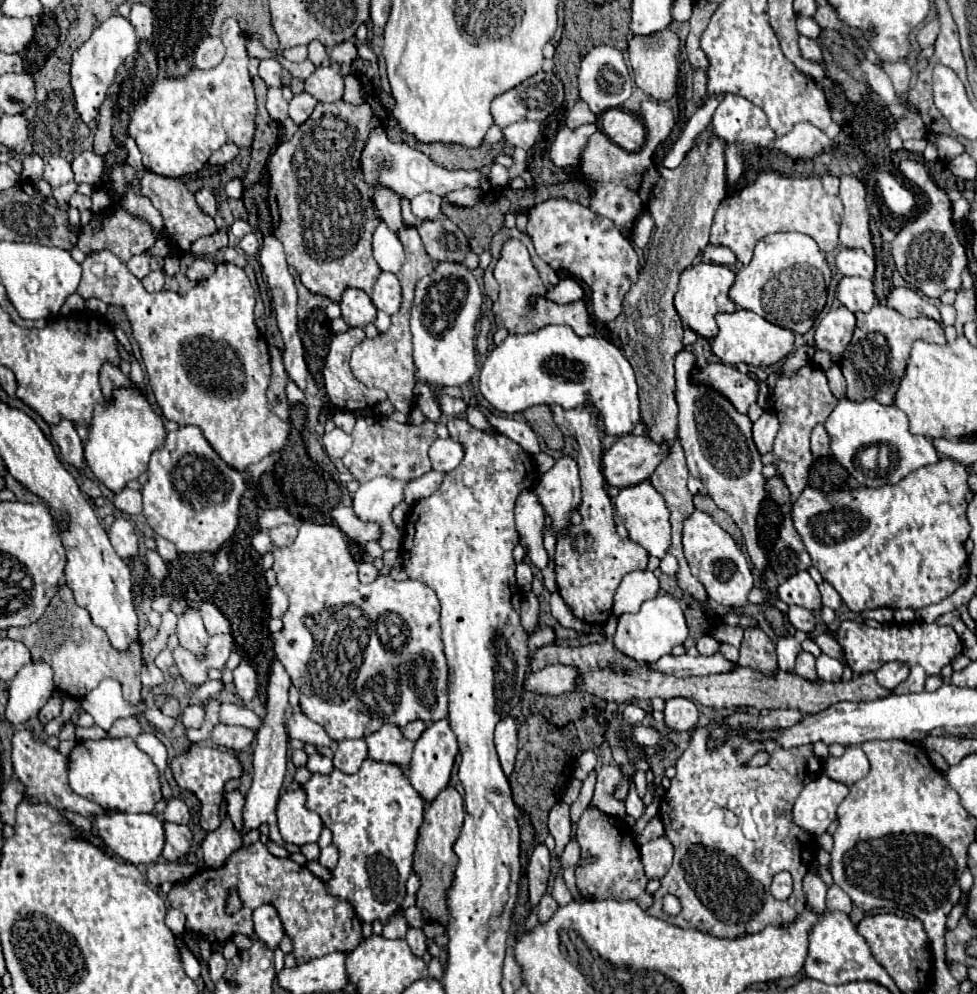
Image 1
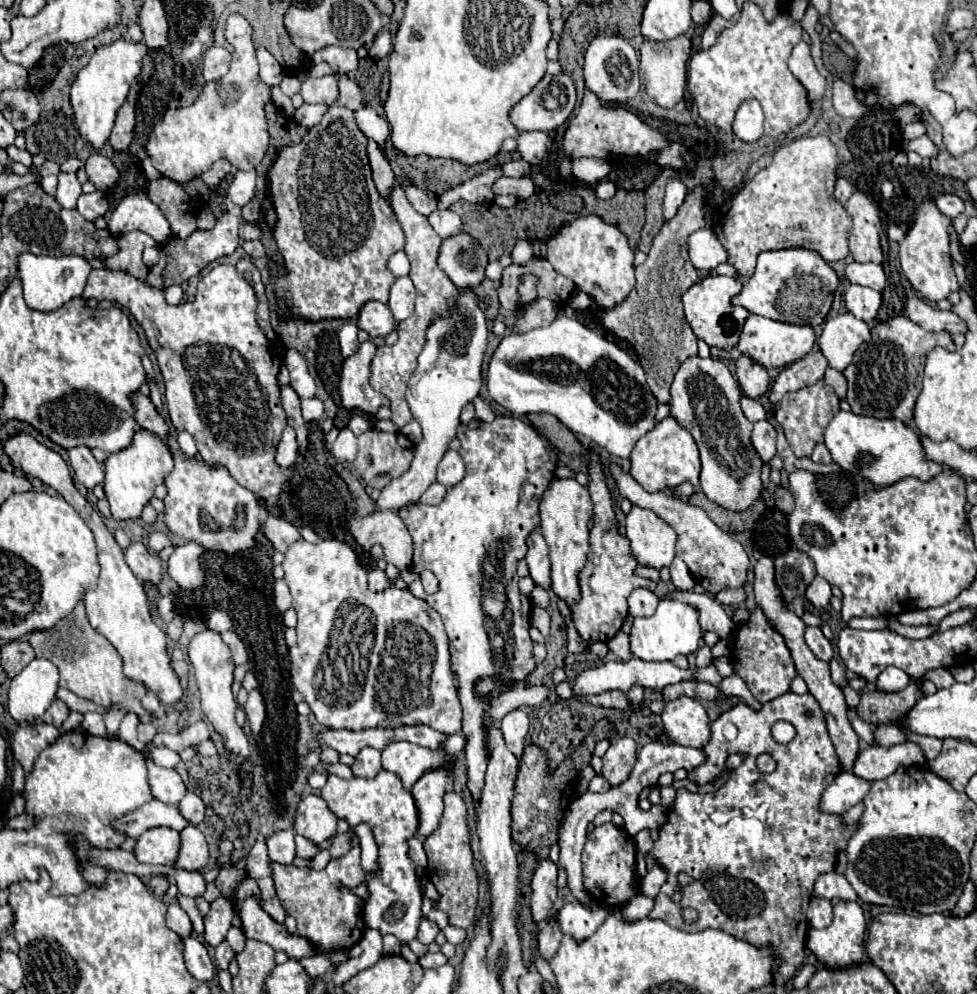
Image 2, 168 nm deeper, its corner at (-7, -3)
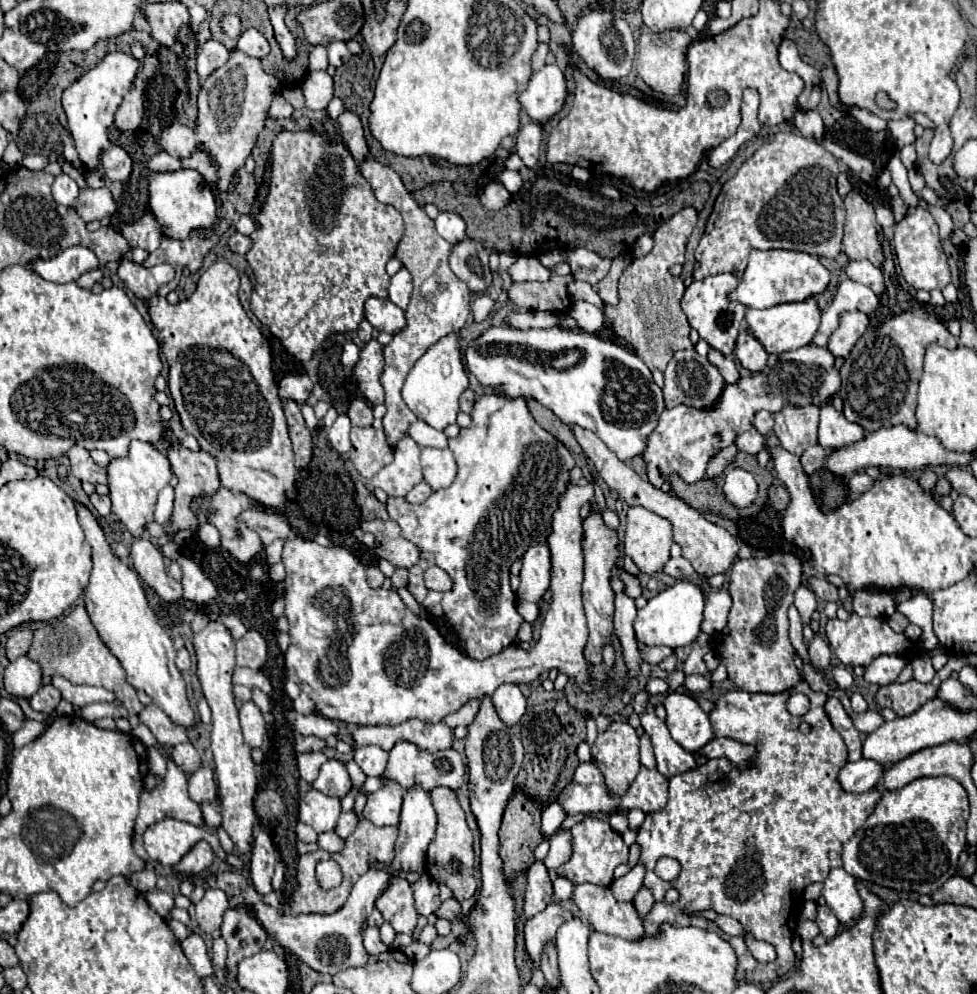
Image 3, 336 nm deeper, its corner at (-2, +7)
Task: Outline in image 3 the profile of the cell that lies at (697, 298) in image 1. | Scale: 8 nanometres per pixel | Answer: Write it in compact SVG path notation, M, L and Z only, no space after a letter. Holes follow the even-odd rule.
M716 274L716 276L706 276L704 280L692 282L684 296L682 296L682 310L694 330L698 330L700 338L706 340L712 348L720 350L724 356L734 352L734 342L738 338L746 306L740 302L728 302L728 294L738 286L738 280L734 274Z

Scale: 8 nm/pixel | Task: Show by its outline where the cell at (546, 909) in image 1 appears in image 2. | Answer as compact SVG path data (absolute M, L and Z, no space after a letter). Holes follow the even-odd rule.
M555 918L545 920L541 932L539 932L539 954L543 960L551 960L557 954L557 948L561 944L561 930L559 930L559 922Z

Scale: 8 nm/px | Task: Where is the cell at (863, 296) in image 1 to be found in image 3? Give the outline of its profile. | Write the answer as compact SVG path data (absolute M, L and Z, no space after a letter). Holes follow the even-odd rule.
M846 278L834 296L834 302L824 310L820 328L812 340L814 346L826 346L832 330L838 326L838 318L844 310L860 310L864 314L874 312L878 306L878 296L864 284L858 284L850 278Z

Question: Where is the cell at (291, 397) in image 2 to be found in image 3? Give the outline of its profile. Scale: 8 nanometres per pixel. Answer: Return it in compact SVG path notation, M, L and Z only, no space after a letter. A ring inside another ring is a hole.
M294 400L284 402L284 412L288 418L288 430L290 440L296 454L296 468L306 468L312 458L312 436L310 430L304 424L304 418L300 414L300 406Z

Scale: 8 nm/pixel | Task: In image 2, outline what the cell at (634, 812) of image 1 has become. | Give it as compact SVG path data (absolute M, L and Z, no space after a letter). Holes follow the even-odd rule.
M643 830L643 832L639 832L635 836L635 846L637 846L637 852L641 856L645 856L645 854L649 854L653 850L653 840L649 838L649 830Z

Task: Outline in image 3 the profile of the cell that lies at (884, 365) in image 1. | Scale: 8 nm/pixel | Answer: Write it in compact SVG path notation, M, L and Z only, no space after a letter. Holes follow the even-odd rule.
M914 312L892 316L876 330L866 332L856 342L850 356L840 368L842 388L838 394L844 400L844 416L850 422L864 426L864 430L868 432L876 432L880 428L890 428L896 424L916 428L914 410L918 378L922 374L922 358L926 346L932 342L948 350L954 350L958 346L958 340L946 330L942 322Z

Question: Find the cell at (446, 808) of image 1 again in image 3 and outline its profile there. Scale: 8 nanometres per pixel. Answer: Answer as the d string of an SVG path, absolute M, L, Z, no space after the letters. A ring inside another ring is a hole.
M436 788L430 792L432 796L432 804L436 808L438 814L438 826L436 826L436 836L428 846L426 852L426 872L436 880L446 884L452 894L454 900L458 900L460 904L468 898L472 898L476 894L476 878L474 878L474 852L472 852L472 832L466 824L464 818L464 810L458 804L456 792L450 788Z

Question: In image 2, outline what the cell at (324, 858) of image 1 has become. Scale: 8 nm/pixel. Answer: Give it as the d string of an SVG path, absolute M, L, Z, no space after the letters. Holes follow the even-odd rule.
M351 830L349 832L341 832L341 834L335 834L335 838L331 842L331 848L329 848L331 856L333 858L339 858L339 856L347 854L349 848L351 848L351 838L353 838L353 832Z

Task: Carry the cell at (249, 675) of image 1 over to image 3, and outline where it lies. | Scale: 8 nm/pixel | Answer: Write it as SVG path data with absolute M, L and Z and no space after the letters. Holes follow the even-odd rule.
M252 700L244 702L240 708L240 726L244 732L244 740L250 748L260 748L264 744L266 722L260 708Z

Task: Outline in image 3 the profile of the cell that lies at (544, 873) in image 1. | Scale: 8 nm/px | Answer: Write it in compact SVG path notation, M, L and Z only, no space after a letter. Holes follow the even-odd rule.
M534 862L528 868L528 882L526 882L526 898L524 898L524 916L532 918L544 906L552 902L552 880L544 862Z

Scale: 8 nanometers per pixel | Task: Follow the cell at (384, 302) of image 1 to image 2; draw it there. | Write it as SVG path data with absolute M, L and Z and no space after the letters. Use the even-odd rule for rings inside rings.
M409 276L397 278L395 284L391 286L391 296L389 296L389 310L393 312L395 320L401 322L413 314L415 308L415 288Z

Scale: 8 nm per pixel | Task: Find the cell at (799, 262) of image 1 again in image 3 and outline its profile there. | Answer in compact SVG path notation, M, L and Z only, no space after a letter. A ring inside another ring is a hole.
M752 250L750 262L744 270L742 282L730 292L730 300L740 302L748 308L772 308L786 302L804 302L826 290L830 282L830 272L820 264L818 258L806 252L794 250Z

